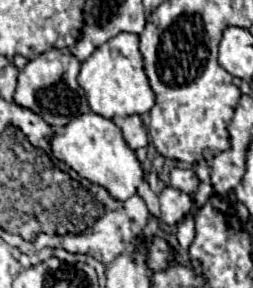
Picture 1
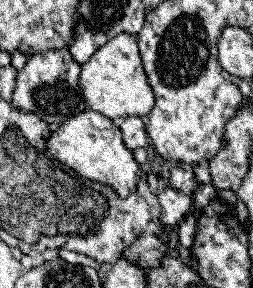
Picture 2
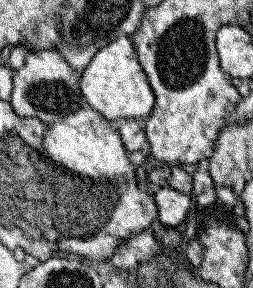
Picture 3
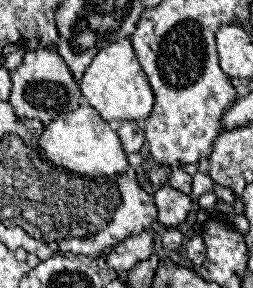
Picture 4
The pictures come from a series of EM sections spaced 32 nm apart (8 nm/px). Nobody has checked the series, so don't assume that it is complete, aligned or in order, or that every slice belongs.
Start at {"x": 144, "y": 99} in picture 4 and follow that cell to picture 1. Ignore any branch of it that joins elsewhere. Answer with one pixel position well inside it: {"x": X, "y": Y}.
{"x": 114, "y": 79}

